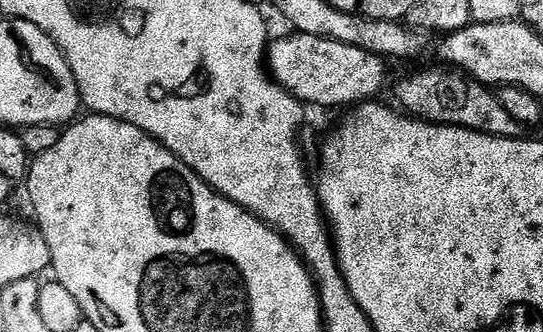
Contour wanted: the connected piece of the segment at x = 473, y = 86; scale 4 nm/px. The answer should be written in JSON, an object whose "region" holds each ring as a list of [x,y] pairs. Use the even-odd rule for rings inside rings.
{"region":[[[451,67],[439,68],[412,73],[397,83],[396,97],[400,100],[399,108],[405,114],[430,121],[434,125],[453,125],[495,137],[521,136],[521,125],[507,114],[499,96],[489,86]]]}

